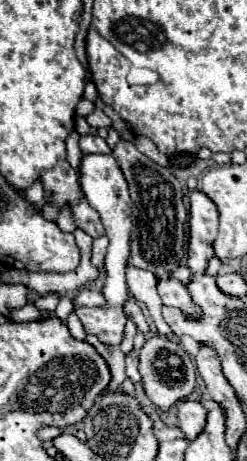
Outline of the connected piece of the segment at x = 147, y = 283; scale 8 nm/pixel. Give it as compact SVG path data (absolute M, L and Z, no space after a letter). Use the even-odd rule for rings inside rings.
M128 265L126 268L126 281L129 289L129 293L139 302L144 302L154 318L154 324L158 328L158 334L164 334L164 336L172 336L172 330L170 326L166 324L166 320L162 318L162 300L158 296L158 290L156 290L156 278L154 274L146 272L146 270L140 270Z

